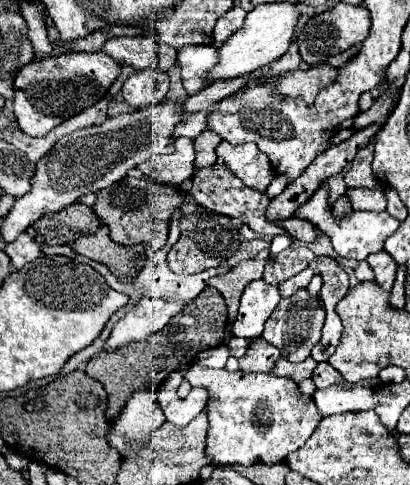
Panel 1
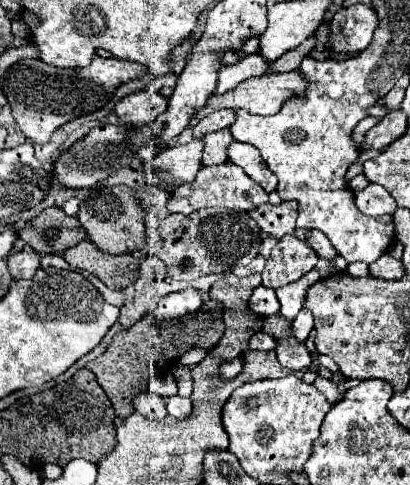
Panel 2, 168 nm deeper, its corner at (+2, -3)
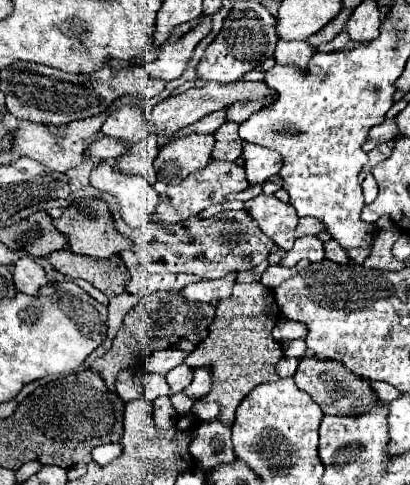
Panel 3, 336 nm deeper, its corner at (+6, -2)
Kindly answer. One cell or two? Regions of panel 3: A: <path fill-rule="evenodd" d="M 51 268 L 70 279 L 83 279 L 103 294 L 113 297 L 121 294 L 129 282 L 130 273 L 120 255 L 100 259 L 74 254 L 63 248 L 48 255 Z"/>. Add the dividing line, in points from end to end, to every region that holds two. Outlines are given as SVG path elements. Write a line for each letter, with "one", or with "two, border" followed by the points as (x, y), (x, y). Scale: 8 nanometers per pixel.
A: one

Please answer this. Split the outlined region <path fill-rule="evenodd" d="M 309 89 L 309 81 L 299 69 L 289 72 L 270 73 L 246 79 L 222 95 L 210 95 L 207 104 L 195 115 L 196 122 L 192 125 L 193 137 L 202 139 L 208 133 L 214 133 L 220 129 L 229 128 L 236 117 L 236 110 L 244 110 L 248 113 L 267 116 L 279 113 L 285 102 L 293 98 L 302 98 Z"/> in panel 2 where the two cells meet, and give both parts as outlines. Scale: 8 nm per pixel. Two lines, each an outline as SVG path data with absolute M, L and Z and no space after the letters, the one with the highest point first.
M299 69L251 77L239 83L234 89L222 93L222 95L210 95L207 98L205 107L195 117L196 120L200 120L209 115L209 113L220 109L244 110L248 113L261 116L276 115L285 102L293 98L302 98L302 96L306 95L307 89L309 89L309 81L307 81L307 77Z
M220 109L209 113L203 119L196 120L192 125L193 137L202 139L208 133L214 133L220 129L229 128L236 117L236 110Z

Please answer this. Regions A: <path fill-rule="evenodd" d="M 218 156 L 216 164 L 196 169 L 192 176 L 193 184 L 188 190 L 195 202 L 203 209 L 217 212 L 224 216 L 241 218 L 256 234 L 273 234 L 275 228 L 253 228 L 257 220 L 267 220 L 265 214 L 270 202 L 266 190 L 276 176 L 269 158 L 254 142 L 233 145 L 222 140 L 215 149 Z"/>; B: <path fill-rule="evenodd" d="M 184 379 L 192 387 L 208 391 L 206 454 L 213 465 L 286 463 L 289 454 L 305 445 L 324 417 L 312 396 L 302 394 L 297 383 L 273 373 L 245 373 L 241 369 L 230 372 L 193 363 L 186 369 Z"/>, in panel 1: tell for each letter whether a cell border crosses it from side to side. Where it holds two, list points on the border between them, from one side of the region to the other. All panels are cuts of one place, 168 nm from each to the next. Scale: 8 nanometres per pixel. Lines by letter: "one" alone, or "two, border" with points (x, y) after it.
A: two, border (218, 161), (221, 161), (247, 186), (265, 192)
B: one

